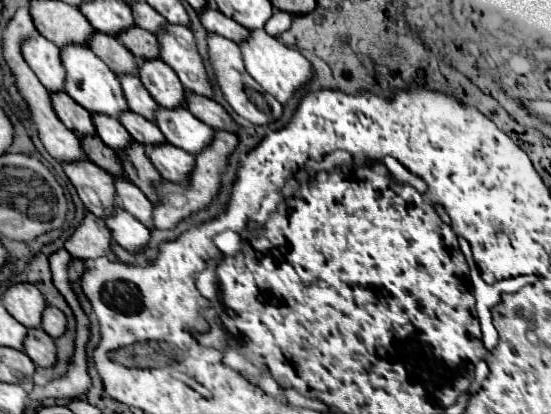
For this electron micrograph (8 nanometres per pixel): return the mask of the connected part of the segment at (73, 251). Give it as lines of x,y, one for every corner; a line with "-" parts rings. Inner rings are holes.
87,214
69,242
65,242
65,248
73,258
91,264
111,252
111,242
113,238
105,222
93,214

